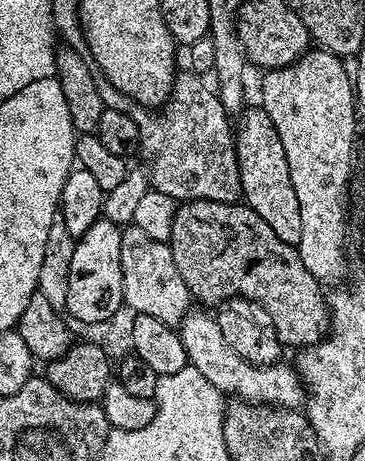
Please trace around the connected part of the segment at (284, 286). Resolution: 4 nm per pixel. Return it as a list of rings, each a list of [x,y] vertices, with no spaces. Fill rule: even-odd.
[[[184,201],[175,214],[168,245],[190,297],[201,303],[198,305],[221,306],[232,301],[232,296],[242,296],[266,312],[282,345],[290,344],[293,350],[315,344],[328,333],[329,306],[322,285],[303,266],[296,247],[278,238],[248,204]]]

